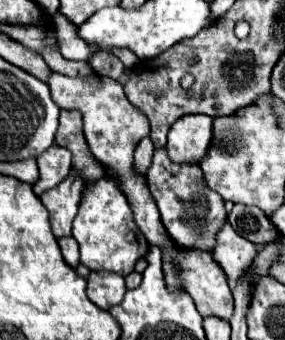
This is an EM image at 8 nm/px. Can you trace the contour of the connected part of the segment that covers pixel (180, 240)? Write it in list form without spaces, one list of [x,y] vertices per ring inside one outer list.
[[[160,148],[154,150],[154,160],[146,174],[146,182],[160,210],[164,230],[172,238],[174,246],[180,250],[212,252],[212,246],[216,246],[216,234],[220,232],[220,226],[224,226],[228,212],[224,208],[224,200],[220,198],[220,194],[206,186],[200,166],[194,162],[172,162],[168,158],[166,148]]]

